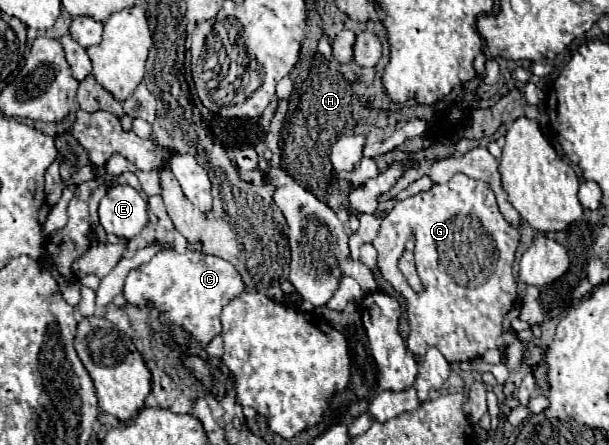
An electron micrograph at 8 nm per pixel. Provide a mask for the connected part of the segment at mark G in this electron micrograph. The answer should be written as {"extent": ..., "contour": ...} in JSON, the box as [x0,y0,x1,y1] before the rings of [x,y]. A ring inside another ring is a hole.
{"extent":[373,173,519,363],"contour":[[[455,173],[443,185],[433,185],[429,191],[397,201],[395,207],[383,217],[373,247],[379,253],[379,271],[383,279],[407,299],[407,317],[411,327],[407,349],[413,355],[423,357],[429,347],[437,347],[449,363],[477,359],[489,349],[499,349],[503,345],[503,319],[511,311],[517,297],[517,283],[513,277],[517,245],[519,231],[503,219],[491,187],[485,181],[467,177],[465,173]],[[409,235],[415,237],[415,265],[425,289],[423,293],[415,293],[399,269],[399,257],[405,251]]]}

